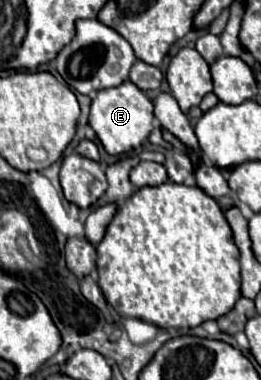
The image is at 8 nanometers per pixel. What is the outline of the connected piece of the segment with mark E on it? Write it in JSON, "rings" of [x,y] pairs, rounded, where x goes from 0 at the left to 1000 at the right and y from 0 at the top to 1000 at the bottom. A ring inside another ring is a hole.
{"rings":[[[502,211],[410,237],[379,237],[349,268],[341,326],[418,405],[471,405],[533,389],[586,342],[586,263]]]}

